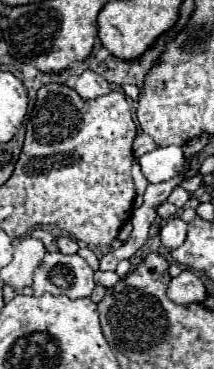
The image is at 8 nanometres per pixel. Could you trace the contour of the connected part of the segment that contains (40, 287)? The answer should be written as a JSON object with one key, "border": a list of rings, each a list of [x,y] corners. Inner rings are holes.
{"border":[[[46,253],[34,273],[34,295],[68,295],[70,299],[88,297],[94,289],[94,271],[80,255]]]}

